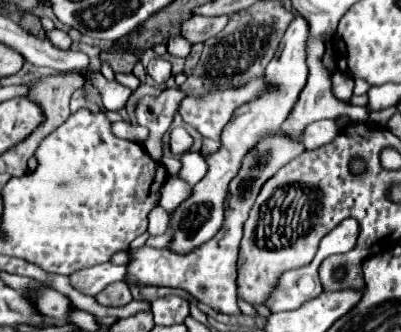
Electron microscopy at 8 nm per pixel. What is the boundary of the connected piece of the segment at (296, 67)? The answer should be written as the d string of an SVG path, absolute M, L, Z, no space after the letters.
M297 16L291 22L291 26L287 28L275 58L265 68L263 80L267 84L267 90L263 94L259 94L255 100L239 106L233 112L229 124L225 126L225 130L221 134L221 142L223 142L221 150L207 156L207 164L209 164L207 176L199 184L193 186L193 196L189 200L185 200L175 210L173 226L171 226L171 232L173 232L171 250L179 252L179 254L187 254L193 248L199 248L201 244L211 240L219 232L219 228L223 224L227 186L235 178L235 174L239 172L239 164L243 162L243 156L251 148L255 148L255 144L259 144L259 140L263 140L267 136L275 136L279 132L281 124L285 122L291 108L295 106L295 100L299 98L299 92L307 84L307 74L309 74L309 68L307 68L307 40L309 40L307 20L303 20L303 16Z

